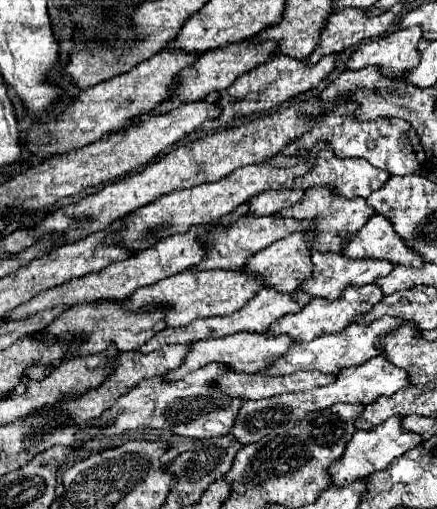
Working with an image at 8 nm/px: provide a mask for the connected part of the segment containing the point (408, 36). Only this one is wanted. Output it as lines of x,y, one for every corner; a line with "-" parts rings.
421,27
397,29
391,35
379,37
361,45
361,49
347,63
349,69
363,69
367,65
379,65
381,73
387,77
399,77
419,65
419,45

